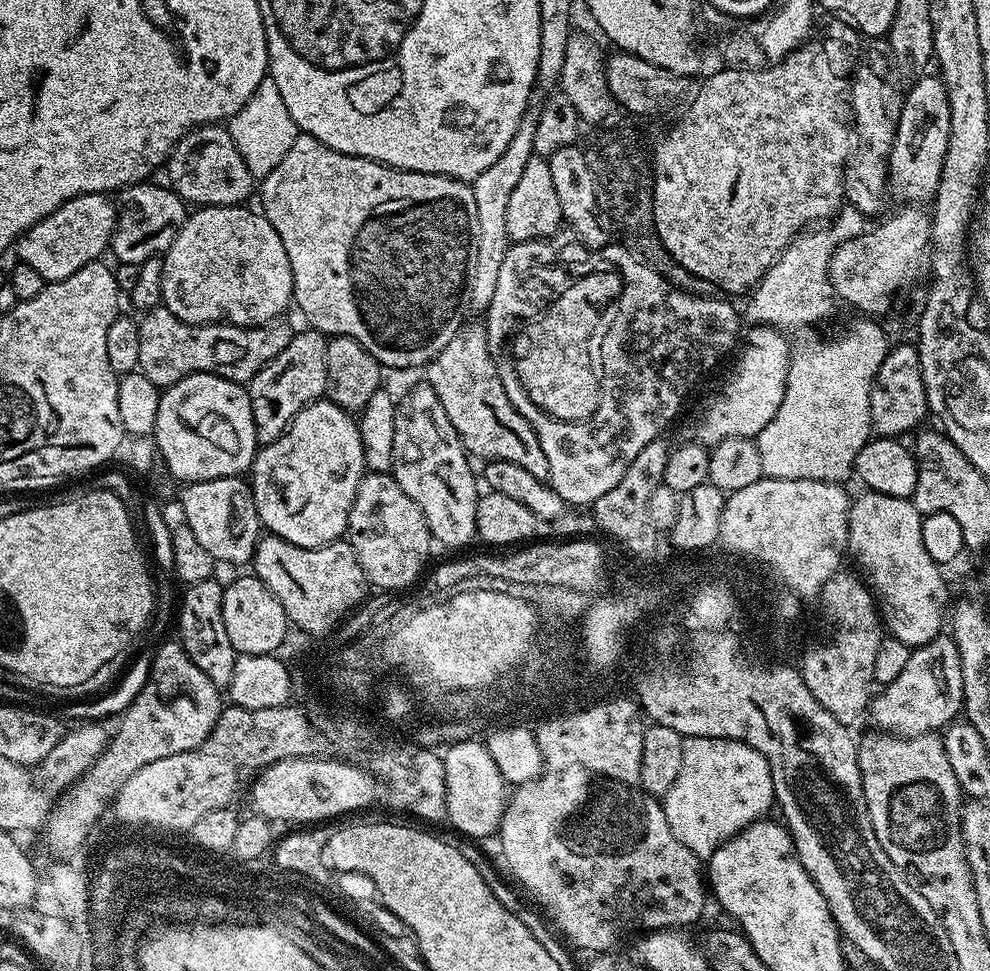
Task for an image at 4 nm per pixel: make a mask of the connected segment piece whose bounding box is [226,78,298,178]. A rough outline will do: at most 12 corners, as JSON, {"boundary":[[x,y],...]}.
{"boundary":[[270,78],[226,127],[256,178],[298,135]]}

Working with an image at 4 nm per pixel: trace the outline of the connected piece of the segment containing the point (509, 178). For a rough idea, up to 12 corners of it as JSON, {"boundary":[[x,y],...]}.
{"boundary":[[535,111],[470,182],[478,254],[468,303],[486,313],[510,245],[506,210],[534,154]]}

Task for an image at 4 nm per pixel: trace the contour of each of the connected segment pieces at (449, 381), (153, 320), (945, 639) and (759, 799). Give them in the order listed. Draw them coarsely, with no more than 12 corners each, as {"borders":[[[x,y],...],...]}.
{"borders":[[[465,323],[426,383],[473,457],[547,481],[485,325]],[[139,317],[139,371],[160,389],[195,372],[254,378],[293,338],[284,322]],[[951,635],[912,649],[870,704],[879,731],[921,736],[964,706]],[[685,739],[662,797],[701,858],[773,811],[748,744]]]}

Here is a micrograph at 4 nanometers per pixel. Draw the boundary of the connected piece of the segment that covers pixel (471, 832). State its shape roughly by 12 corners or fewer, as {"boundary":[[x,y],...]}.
{"boundary":[[485,743],[443,749],[446,820],[495,837],[510,788]]}

